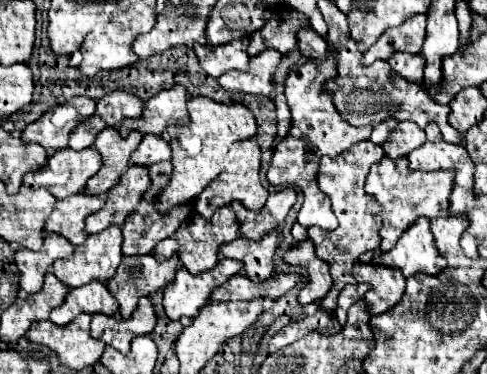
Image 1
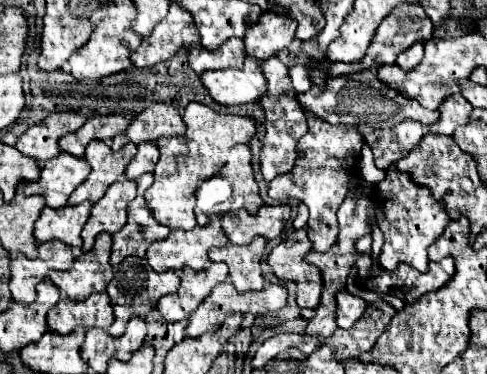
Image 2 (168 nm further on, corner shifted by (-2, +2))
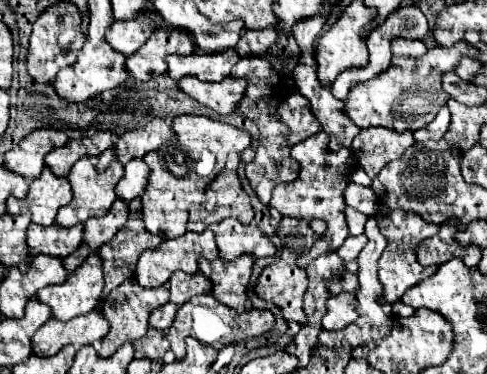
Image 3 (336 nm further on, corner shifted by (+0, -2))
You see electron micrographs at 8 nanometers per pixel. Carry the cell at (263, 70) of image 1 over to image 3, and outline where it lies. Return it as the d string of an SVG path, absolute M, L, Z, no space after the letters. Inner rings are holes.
M185 76L177 82L179 90L187 96L195 98L199 104L205 104L217 114L231 114L235 112L237 102L241 102L245 92L245 80L243 78L223 78L217 84L199 82L193 76Z

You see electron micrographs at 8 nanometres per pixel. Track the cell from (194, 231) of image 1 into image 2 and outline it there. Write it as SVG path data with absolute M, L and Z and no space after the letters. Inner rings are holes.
M221 220L207 226L195 226L195 230L171 230L165 240L158 240L147 250L147 262L155 272L181 270L185 264L193 270L203 270L209 262L209 248L215 246L215 238L225 234Z

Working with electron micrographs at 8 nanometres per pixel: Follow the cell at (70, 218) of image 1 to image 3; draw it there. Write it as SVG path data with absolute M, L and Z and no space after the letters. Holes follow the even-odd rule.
M53 224L53 226L29 226L27 230L27 248L31 256L49 254L57 258L65 258L81 246L83 226L71 226L69 230Z

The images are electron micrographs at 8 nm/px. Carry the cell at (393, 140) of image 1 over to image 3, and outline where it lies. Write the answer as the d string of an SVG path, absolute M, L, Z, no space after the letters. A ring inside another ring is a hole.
M365 128L353 140L353 152L365 174L369 178L375 178L387 162L401 158L401 154L411 144L413 134L409 130L393 132L385 128Z

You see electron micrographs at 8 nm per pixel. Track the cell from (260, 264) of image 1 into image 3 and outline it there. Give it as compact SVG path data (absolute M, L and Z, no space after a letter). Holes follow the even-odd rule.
M241 256L233 262L225 262L221 258L217 260L199 258L197 264L199 264L199 272L207 276L213 284L211 296L237 312L245 312L253 258Z

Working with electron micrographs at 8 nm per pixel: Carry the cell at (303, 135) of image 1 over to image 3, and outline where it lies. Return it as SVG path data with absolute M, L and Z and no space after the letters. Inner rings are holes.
M317 132L313 138L307 138L305 142L299 142L297 146L291 148L291 158L297 160L301 164L301 172L299 178L291 184L285 186L277 186L277 190L273 190L273 198L271 198L271 206L275 206L283 216L291 216L291 218L303 218L303 220L311 220L311 218L321 218L325 220L327 232L313 244L313 248L305 254L305 258L299 258L297 264L301 268L305 268L311 260L315 260L317 256L325 254L325 252L333 252L337 250L345 238L349 236L349 228L345 222L345 202L343 202L343 192L347 182L343 178L337 178L341 174L345 174L345 166L347 166L347 158L349 158L349 150L339 150L339 152L329 152L329 138L325 132Z

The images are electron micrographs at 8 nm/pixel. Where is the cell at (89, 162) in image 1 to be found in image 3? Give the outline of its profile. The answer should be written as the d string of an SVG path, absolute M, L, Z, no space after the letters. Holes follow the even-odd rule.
M45 168L41 176L29 184L29 192L25 196L31 220L39 226L51 226L57 210L69 204L71 196L73 192L69 190L69 182L65 178L57 178L53 172L49 172L49 168Z

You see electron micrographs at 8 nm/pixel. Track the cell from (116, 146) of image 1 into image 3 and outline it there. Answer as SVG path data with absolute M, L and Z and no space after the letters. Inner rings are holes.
M81 158L79 162L73 164L73 170L69 172L69 184L71 184L71 190L73 190L73 200L63 206L57 214L57 224L63 226L63 228L71 228L75 224L81 224L85 222L87 218L93 218L93 216L103 216L105 212L109 212L109 206L115 202L115 184L119 182L119 178L123 176L123 166L115 160L111 162L111 166L105 170L105 172L97 172L95 170L95 160L93 158Z

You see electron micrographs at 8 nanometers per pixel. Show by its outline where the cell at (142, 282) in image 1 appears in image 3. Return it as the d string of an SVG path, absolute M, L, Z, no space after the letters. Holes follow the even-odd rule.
M129 280L123 282L121 286L117 286L109 298L103 302L103 316L109 322L109 334L101 340L101 344L95 344L95 350L101 358L109 358L117 352L117 348L121 348L125 342L135 342L139 338L145 336L149 324L149 316L155 308L163 306L165 302L169 302L169 290L165 286L161 288L153 288L153 290L145 290L143 286L137 286L137 280Z

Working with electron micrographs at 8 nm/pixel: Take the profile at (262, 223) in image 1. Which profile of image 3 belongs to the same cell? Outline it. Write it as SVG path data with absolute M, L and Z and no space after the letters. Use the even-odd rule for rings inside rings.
M233 217L217 224L215 240L219 246L219 258L223 260L235 260L241 254L251 254L255 258L275 254L275 246L255 224L241 226Z

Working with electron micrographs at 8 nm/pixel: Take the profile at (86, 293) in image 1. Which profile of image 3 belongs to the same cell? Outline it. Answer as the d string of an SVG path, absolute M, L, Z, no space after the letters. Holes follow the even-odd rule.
M89 312L69 322L57 322L55 318L49 318L49 322L45 322L45 326L41 326L33 336L33 354L53 356L67 344L73 344L75 348L93 344L97 340L103 340L107 330L109 324L105 322L103 314Z

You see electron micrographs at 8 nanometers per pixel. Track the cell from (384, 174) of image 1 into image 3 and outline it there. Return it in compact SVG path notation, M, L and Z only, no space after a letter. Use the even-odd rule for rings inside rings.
M379 206L377 214L377 224L379 224L379 230L381 234L387 238L387 248L383 250L381 258L379 258L379 280L383 284L383 296L381 296L381 302L385 304L393 304L393 302L399 302L405 294L405 290L409 290L411 286L419 284L421 280L429 278L435 274L437 268L423 268L419 262L417 262L417 254L415 254L415 248L419 246L419 240L427 238L427 236L433 236L437 234L439 226L437 224L429 224L429 222L423 222L423 218L419 218L419 214L413 214L413 212L405 212L405 210L389 210L385 206Z

